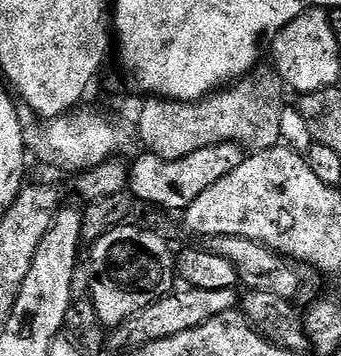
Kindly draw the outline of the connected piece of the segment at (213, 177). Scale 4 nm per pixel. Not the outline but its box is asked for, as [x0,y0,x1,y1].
[128,144,247,210]

